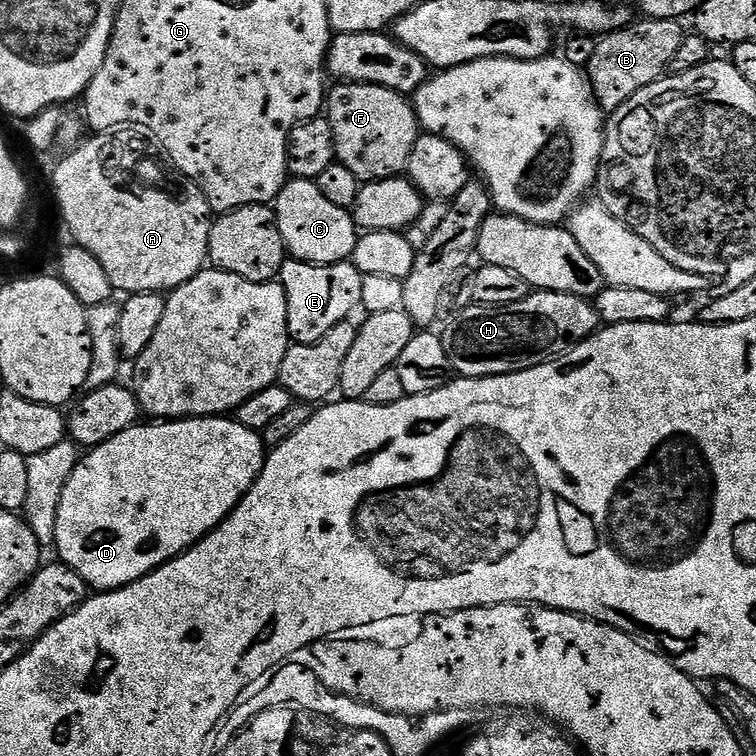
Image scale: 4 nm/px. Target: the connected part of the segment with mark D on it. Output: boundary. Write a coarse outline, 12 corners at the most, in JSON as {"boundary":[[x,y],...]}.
{"boundary":[[235,418],[81,455],[55,555],[97,593],[209,536],[264,468]]}

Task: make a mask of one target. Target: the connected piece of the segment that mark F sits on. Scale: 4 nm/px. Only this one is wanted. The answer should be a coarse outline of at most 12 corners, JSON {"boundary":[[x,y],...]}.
{"boundary":[[336,82],[338,163],[361,182],[407,173],[422,134],[409,97]]}

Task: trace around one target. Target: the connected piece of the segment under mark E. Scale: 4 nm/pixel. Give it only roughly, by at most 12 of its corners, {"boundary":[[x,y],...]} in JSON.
{"boundary":[[285,259],[288,334],[318,342],[360,308],[351,262]]}

